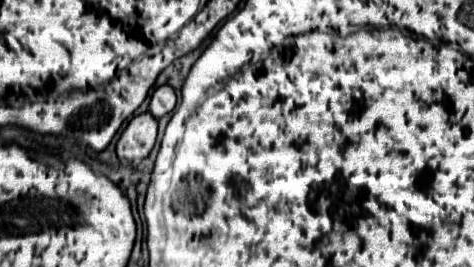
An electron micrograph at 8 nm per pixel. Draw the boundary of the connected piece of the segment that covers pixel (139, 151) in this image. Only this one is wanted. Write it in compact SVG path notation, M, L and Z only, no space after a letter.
M150 114L134 116L116 142L116 156L122 162L136 162L150 154L158 134L158 120Z

